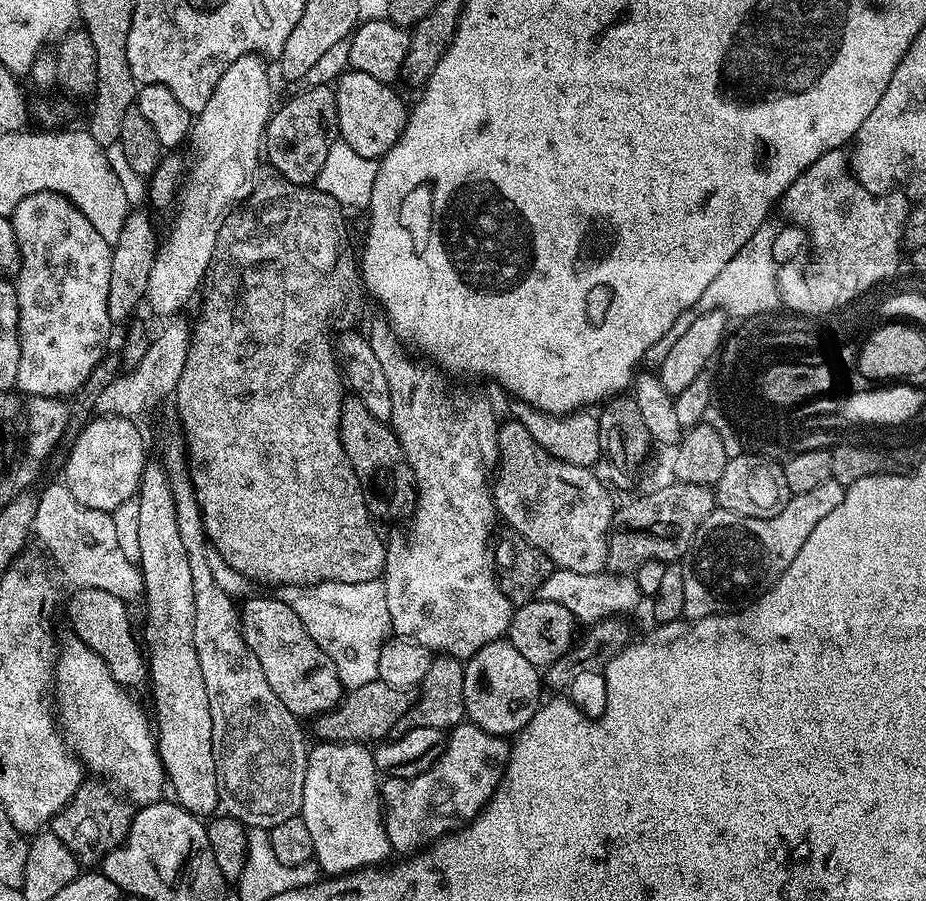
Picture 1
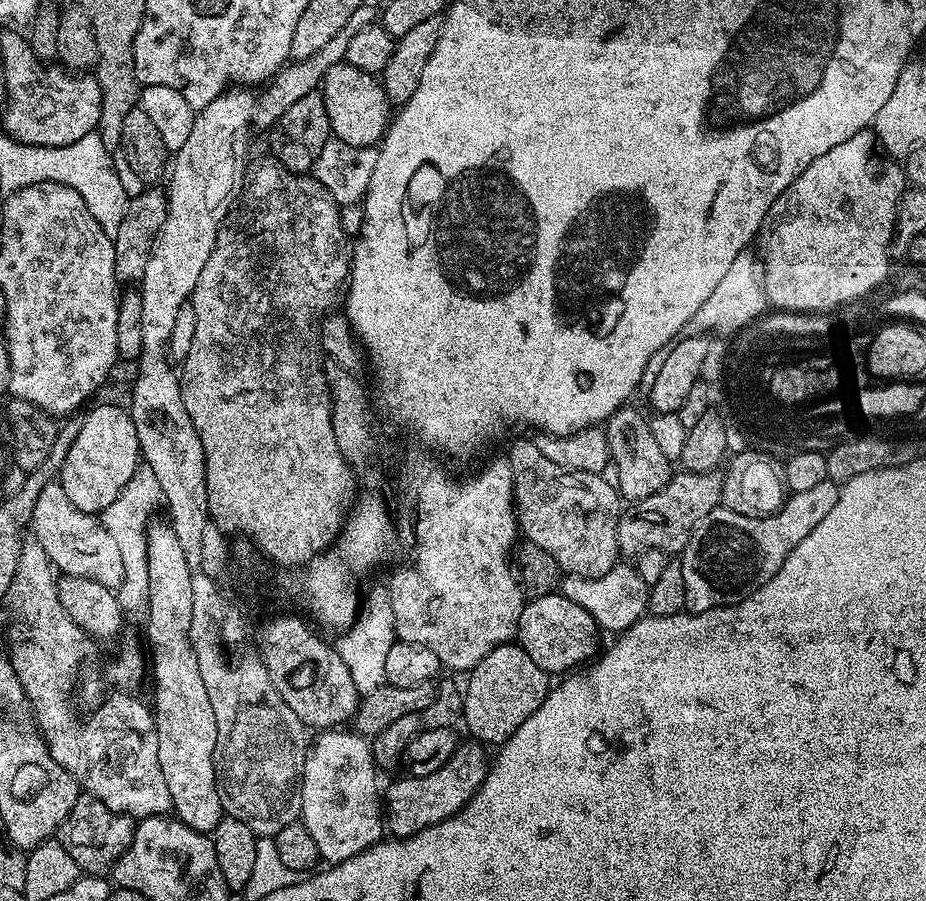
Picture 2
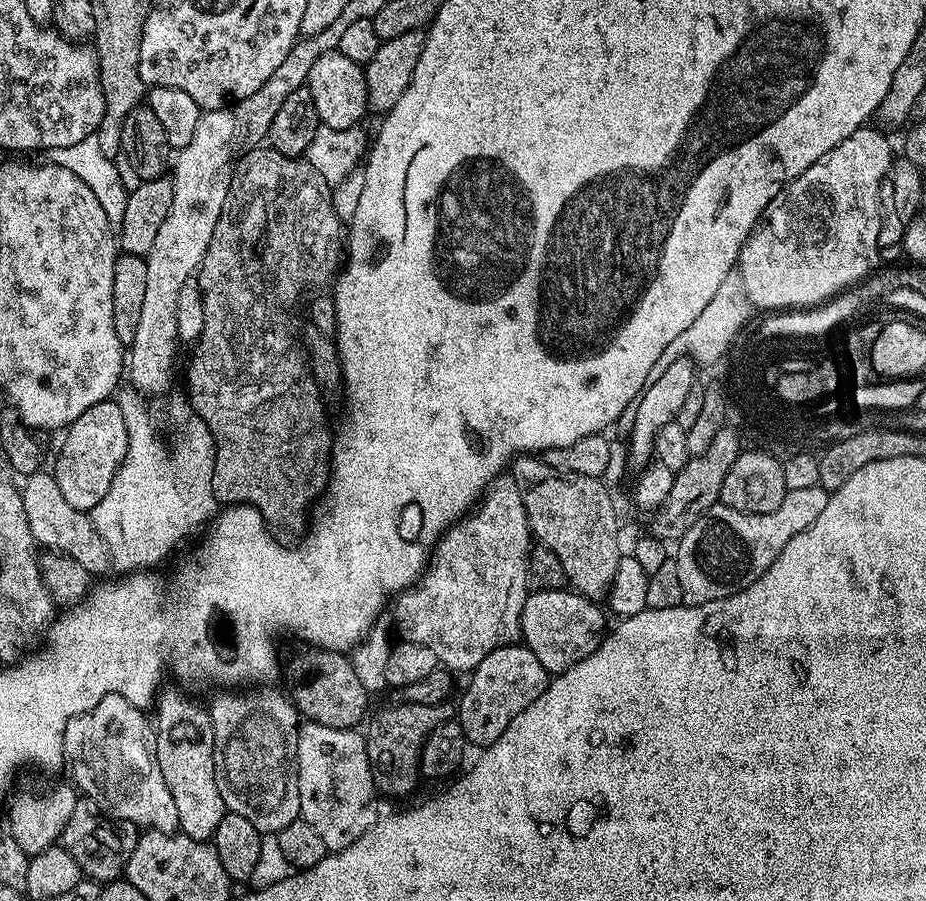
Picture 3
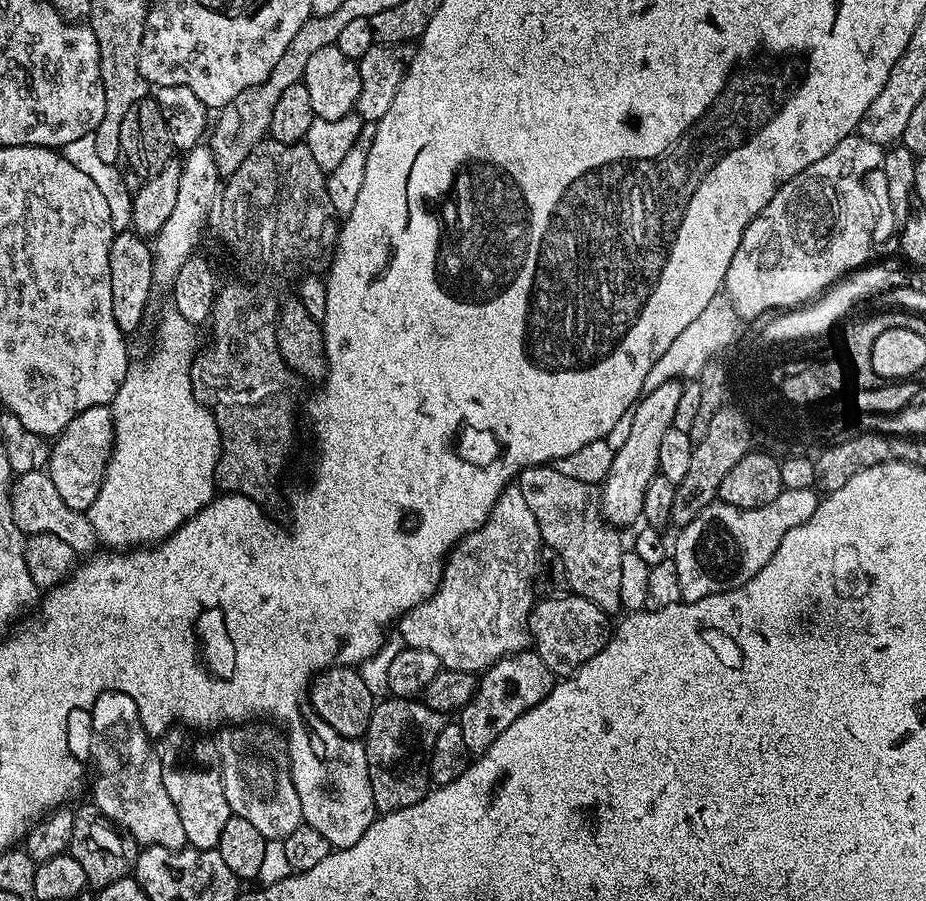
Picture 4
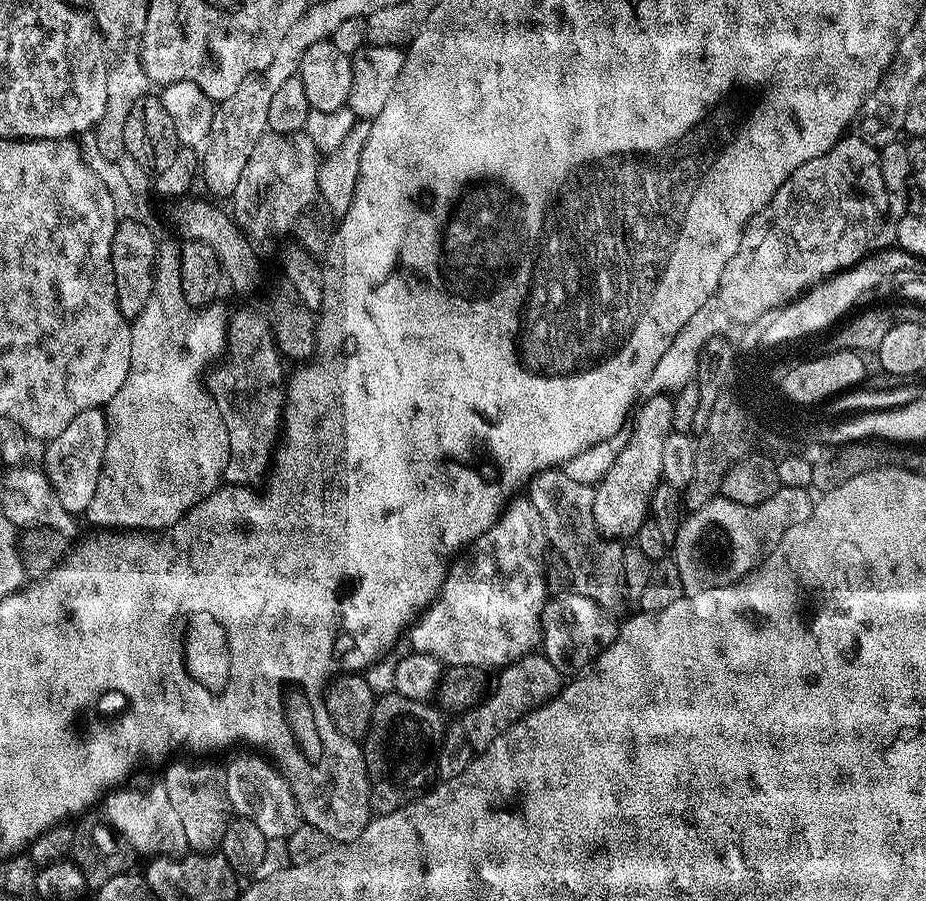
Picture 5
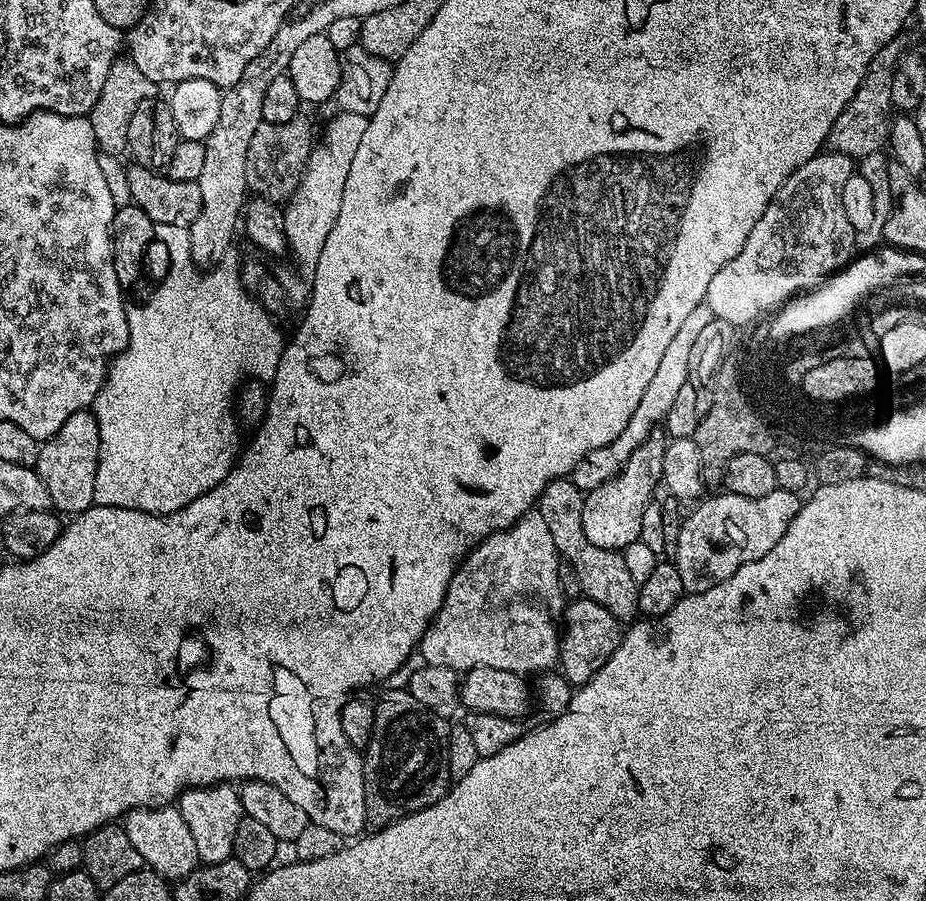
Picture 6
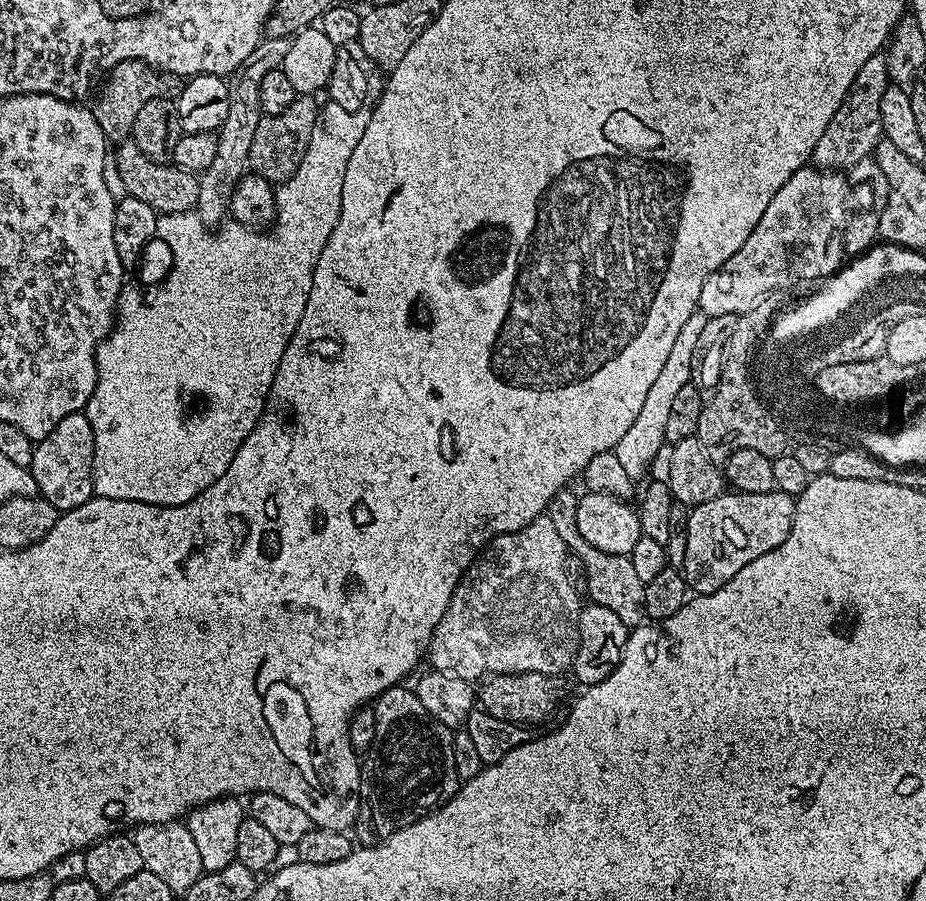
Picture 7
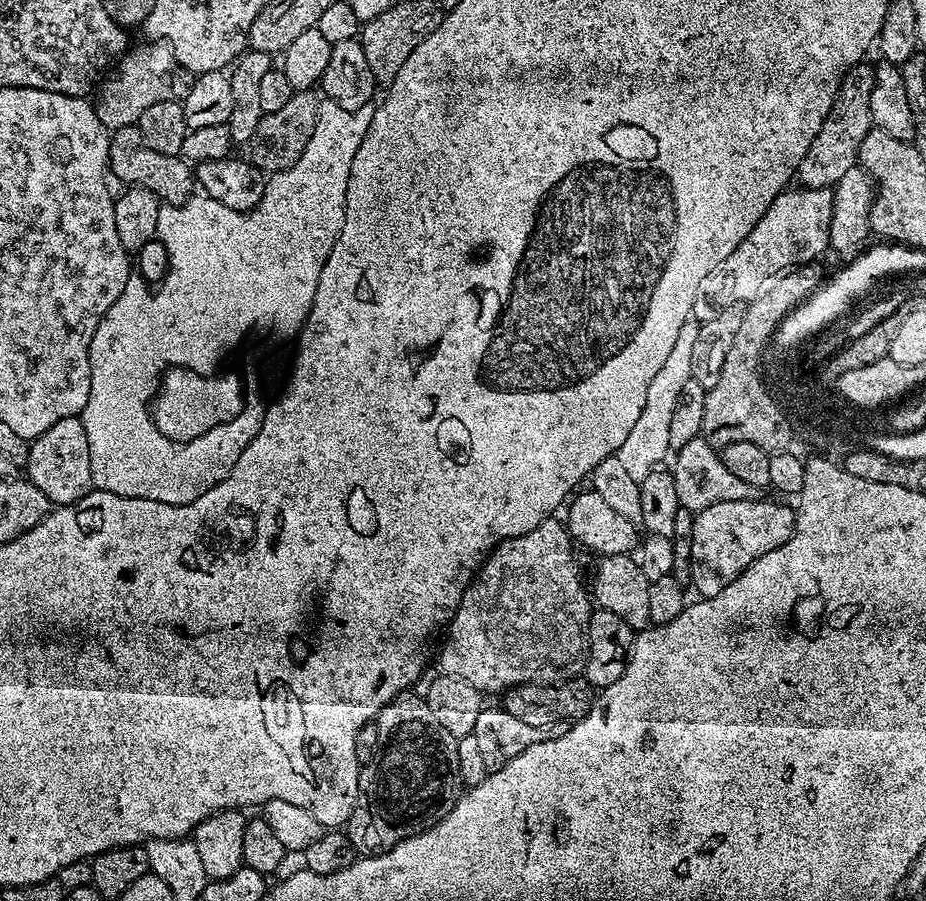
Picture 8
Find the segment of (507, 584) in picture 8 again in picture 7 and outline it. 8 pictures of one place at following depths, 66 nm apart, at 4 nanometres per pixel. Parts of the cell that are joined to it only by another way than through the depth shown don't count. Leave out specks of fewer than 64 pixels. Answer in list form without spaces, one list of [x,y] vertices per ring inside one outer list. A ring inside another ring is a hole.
[[[547,514],[534,518],[534,522],[522,526],[522,530],[493,538],[458,582],[450,606],[446,606],[446,614],[442,614],[442,622],[438,622],[428,644],[427,663],[432,663],[429,665],[437,672],[452,672],[469,682],[479,681],[493,673],[516,675],[533,672],[563,677],[571,669],[578,650],[578,618],[582,607],[582,596],[580,600],[568,573],[568,560],[568,547]]]

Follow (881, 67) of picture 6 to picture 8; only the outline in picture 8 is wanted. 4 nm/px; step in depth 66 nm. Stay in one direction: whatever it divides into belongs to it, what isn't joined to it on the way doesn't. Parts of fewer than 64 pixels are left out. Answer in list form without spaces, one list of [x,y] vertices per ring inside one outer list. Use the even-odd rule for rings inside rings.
[[[861,62],[854,65],[844,75],[844,82],[840,86],[840,93],[834,98],[834,106],[830,106],[830,114],[826,118],[826,122],[822,122],[822,130],[818,130],[814,142],[810,142],[810,150],[806,150],[806,158],[802,158],[802,162],[796,171],[799,183],[803,187],[832,188],[846,175],[846,170],[857,167],[860,159],[862,138],[866,138],[866,134],[871,132],[874,127],[872,115],[870,114],[870,90],[874,90],[875,81],[875,67],[871,63],[868,65],[868,62]]]

